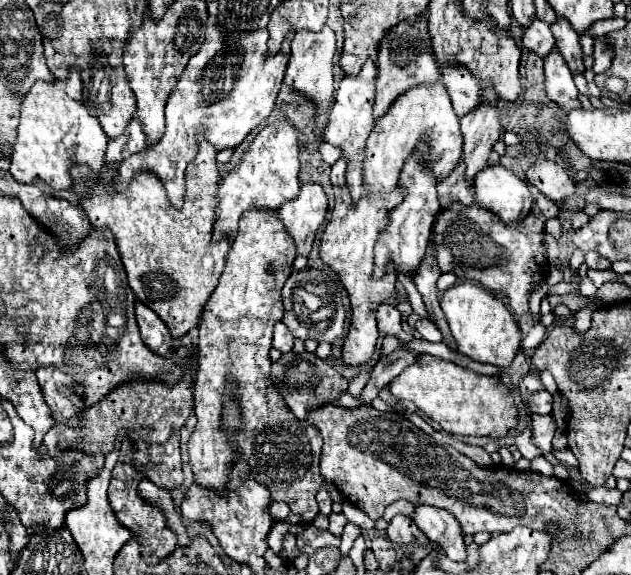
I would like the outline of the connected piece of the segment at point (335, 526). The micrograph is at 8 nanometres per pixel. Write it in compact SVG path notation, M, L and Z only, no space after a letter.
M331 513L331 515L329 515L329 531L331 531L335 537L341 537L345 523L347 523L347 519L345 519L343 513L339 513L339 515Z

